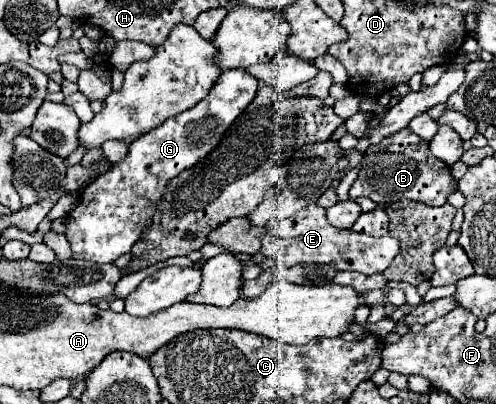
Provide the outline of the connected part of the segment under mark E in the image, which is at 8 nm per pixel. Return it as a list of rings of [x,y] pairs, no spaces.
[[[313,203],[301,209],[295,217],[267,223],[267,235],[261,241],[261,253],[263,257],[281,261],[287,267],[299,263],[315,263],[331,265],[337,271],[359,271],[363,275],[375,275],[383,273],[399,255],[399,241],[389,235],[371,237],[355,233],[353,229],[337,229],[327,221],[327,211]]]

